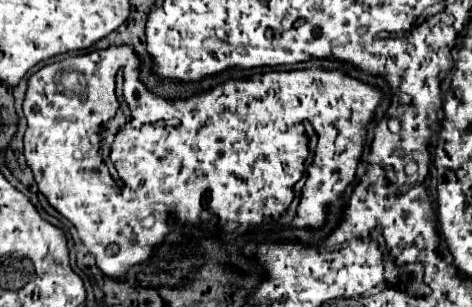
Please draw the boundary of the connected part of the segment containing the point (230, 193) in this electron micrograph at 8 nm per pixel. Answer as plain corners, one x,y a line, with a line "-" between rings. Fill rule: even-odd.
128,45
108,47
86,55
70,55
68,59
46,65
34,73
28,81
24,99
27,121
24,157
34,173
38,189
48,197
50,205
78,229
82,243
108,277
124,279
128,269
148,263
156,247
162,245
162,239
183,224
216,225
222,230
230,221
261,223
266,218
286,215
296,195
294,187
304,177
306,159
310,157
310,137
304,129
306,119
310,119
318,133
318,147
314,163
307,167
306,183
291,226
294,229
322,229
326,225
328,205
338,201
356,177
368,125
382,101
380,87
350,77
344,69
314,65
310,69
256,73
248,79
230,77
192,99
164,99
140,81
140,63
134,47
-
122,65
124,89
120,99
116,93
116,75
-
120,111
128,115
130,123
122,127
124,141
112,143
110,161
122,183
110,175
108,165
100,155
102,125

